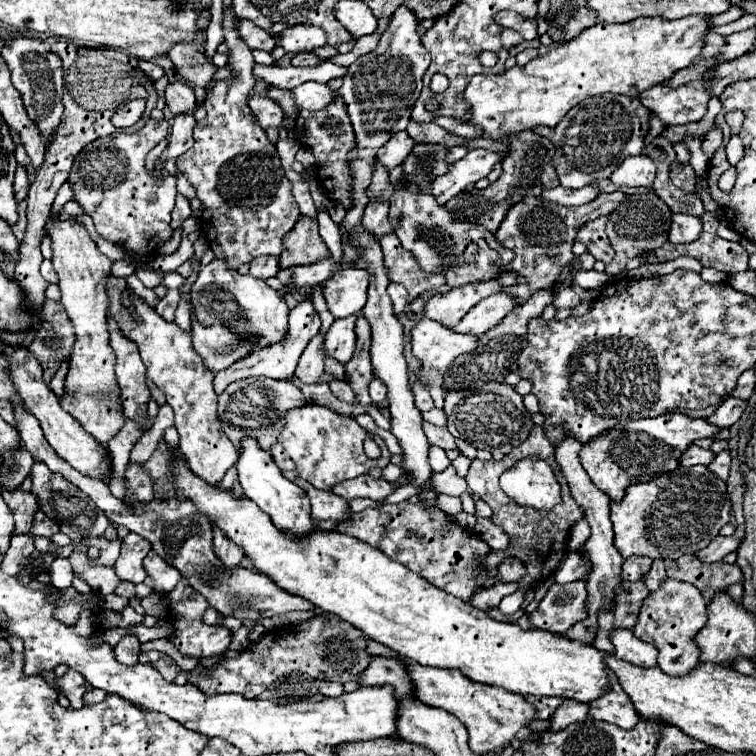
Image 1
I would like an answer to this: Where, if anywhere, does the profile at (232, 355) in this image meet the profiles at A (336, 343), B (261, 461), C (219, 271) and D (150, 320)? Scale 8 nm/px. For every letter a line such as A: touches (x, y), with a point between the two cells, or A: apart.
A: apart
B: apart
C: touches (222, 325)
D: touches (199, 355)

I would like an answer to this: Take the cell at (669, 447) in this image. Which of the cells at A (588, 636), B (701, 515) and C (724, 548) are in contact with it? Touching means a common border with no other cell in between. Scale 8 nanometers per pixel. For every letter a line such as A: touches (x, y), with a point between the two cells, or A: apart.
A: touches (589, 476)
B: touches (644, 481)
C: apart

